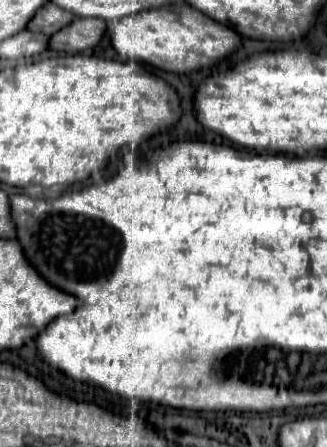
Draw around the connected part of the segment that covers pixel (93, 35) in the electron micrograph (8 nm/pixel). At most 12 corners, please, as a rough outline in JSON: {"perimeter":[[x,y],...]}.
{"perimeter":[[77,17],[49,37],[51,51],[75,53],[101,41],[107,23]]}

